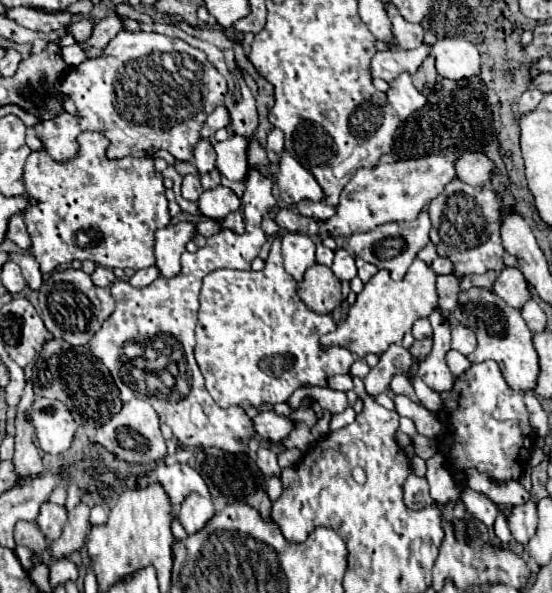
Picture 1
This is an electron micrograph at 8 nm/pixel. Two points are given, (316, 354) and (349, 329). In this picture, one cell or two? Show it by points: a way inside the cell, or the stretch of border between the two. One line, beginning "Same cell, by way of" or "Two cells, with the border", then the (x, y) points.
Two cells, with the border (338, 324), (335, 331), (327, 333), (319, 339), (320, 344), (327, 347), (344, 347), (349, 349), (355, 357)

